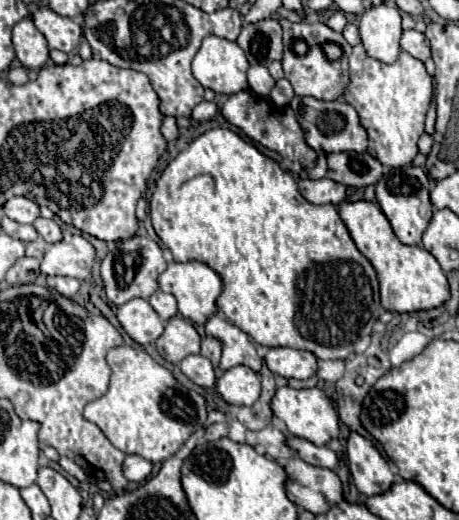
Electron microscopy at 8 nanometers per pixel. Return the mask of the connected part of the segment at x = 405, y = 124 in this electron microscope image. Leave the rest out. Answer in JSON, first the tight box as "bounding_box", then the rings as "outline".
{"bounding_box":[343,46,433,168],"outline":[[[355,46],[353,54],[349,56],[349,84],[343,92],[347,104],[351,104],[361,120],[361,126],[369,134],[369,148],[367,152],[375,156],[381,164],[399,168],[405,164],[411,164],[413,158],[417,156],[417,140],[425,130],[425,114],[433,98],[433,78],[427,74],[425,64],[417,58],[413,58],[407,52],[401,52],[397,62],[393,64],[383,64],[371,56],[367,56],[363,46]]]}

